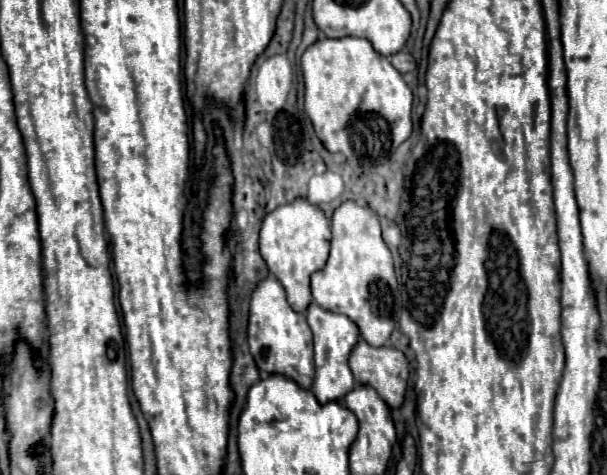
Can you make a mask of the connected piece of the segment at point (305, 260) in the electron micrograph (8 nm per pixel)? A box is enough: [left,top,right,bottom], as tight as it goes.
[260,198,330,312]

